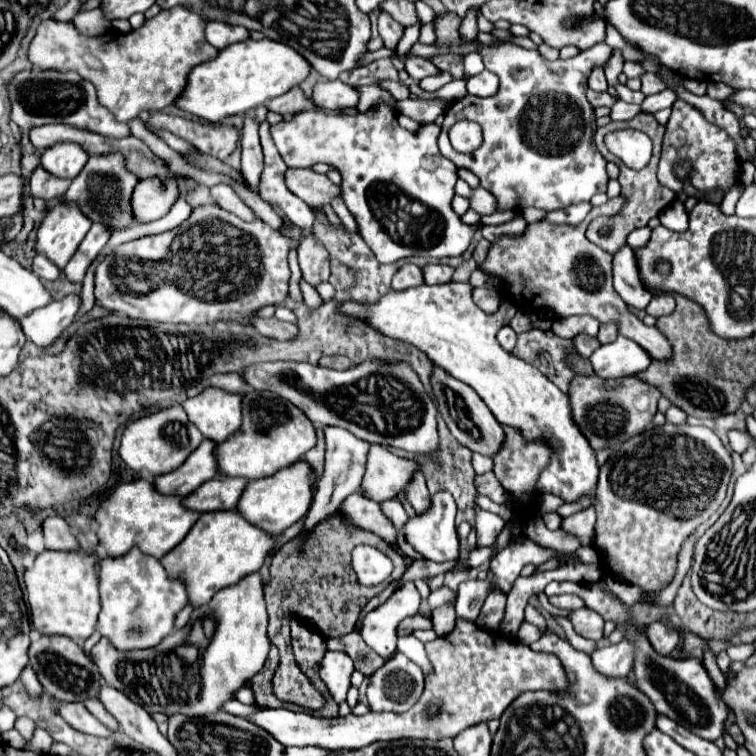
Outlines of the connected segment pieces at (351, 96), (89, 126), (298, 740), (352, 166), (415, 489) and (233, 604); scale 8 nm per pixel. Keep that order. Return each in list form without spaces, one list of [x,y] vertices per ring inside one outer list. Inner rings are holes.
[[[319,81],[313,85],[313,103],[317,107],[325,109],[343,109],[343,107],[355,107],[357,105],[357,89],[347,87],[345,83],[337,81]]]
[[[27,69],[19,71],[11,81],[7,83],[7,93],[11,101],[11,119],[21,127],[23,133],[23,169],[29,179],[31,171],[39,165],[39,155],[41,151],[35,151],[27,143],[27,131],[37,125],[45,123],[69,123],[87,131],[95,131],[107,137],[127,137],[129,127],[127,123],[119,123],[111,111],[107,111],[99,101],[97,101],[97,91],[95,87],[79,77],[75,71],[43,71],[43,69]]]
[[[457,619],[455,629],[439,637],[435,641],[425,643],[427,657],[433,665],[433,673],[425,675],[425,691],[421,699],[407,711],[407,713],[375,713],[369,711],[361,717],[347,715],[347,717],[335,717],[335,719],[319,719],[313,717],[305,711],[295,713],[289,709],[259,709],[253,715],[247,717],[253,725],[265,729],[269,735],[273,735],[281,745],[293,745],[293,747],[305,747],[305,745],[315,745],[323,749],[359,749],[365,747],[367,743],[375,741],[387,741],[387,739],[445,739],[445,737],[457,737],[463,729],[489,721],[489,719],[499,719],[501,713],[507,709],[507,705],[513,703],[517,695],[529,689],[547,689],[547,691],[561,691],[567,687],[567,675],[563,671],[563,665],[555,655],[543,655],[531,651],[527,645],[523,645],[519,639],[503,639],[499,633],[483,631],[477,627],[473,621],[467,619]]]
[[[381,99],[375,101],[375,103],[371,105],[371,109],[367,109],[365,113],[355,113],[355,115],[325,115],[325,113],[313,109],[313,111],[295,113],[289,121],[281,121],[281,123],[277,123],[277,125],[271,127],[271,137],[273,137],[275,145],[277,145],[277,149],[279,149],[281,157],[283,157],[283,161],[287,163],[287,167],[311,167],[311,165],[315,165],[315,163],[327,163],[327,165],[335,167],[335,169],[341,173],[341,177],[343,177],[343,181],[341,181],[343,201],[345,201],[347,209],[353,213],[353,217],[357,219],[361,237],[365,239],[365,243],[371,247],[371,251],[375,253],[377,261],[381,261],[381,263],[395,263],[395,261],[399,261],[399,259],[407,259],[407,257],[413,257],[413,255],[431,257],[431,259],[457,257],[457,255],[463,255],[465,249],[467,249],[469,243],[471,243],[471,237],[473,237],[473,233],[475,233],[475,227],[473,227],[473,225],[463,225],[463,223],[459,221],[459,217],[453,213],[453,209],[451,209],[451,201],[453,201],[453,195],[455,195],[453,187],[455,187],[455,183],[457,183],[457,167],[455,167],[451,161],[447,161],[447,159],[439,153],[439,149],[437,149],[437,137],[439,137],[439,133],[441,133],[441,127],[435,125],[435,123],[425,123],[425,125],[421,125],[421,127],[417,129],[417,133],[411,133],[411,131],[403,129],[403,127],[397,123],[395,109],[393,109],[389,103],[381,101]]]
[[[417,471],[411,477],[411,481],[403,489],[403,493],[405,493],[405,499],[411,503],[411,507],[415,509],[415,513],[423,513],[431,505],[431,499],[429,499],[429,493],[427,493],[427,485],[425,485],[425,477],[423,477],[421,471]]]
[[[259,571],[253,575],[243,577],[239,583],[233,587],[227,587],[223,591],[217,591],[213,599],[207,605],[197,607],[191,613],[189,623],[183,629],[173,631],[163,639],[161,649],[165,653],[171,653],[177,647],[199,647],[203,649],[201,655],[201,667],[199,667],[199,677],[201,677],[201,691],[195,701],[185,701],[185,715],[207,715],[219,711],[219,707],[231,699],[231,695],[247,683],[249,677],[253,677],[257,671],[261,671],[267,653],[269,653],[269,639],[267,639],[267,611],[265,611],[265,601],[263,601],[263,577]]]

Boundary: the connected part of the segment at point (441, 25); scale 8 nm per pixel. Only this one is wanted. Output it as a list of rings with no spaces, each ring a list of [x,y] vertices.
[[[449,13],[449,15],[437,15],[435,19],[435,33],[437,33],[437,43],[461,43],[459,39],[459,27],[461,19],[455,15],[455,13]]]

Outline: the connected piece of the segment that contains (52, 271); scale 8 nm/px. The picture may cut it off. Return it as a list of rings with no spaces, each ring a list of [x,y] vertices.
[[[35,255],[35,257],[33,257],[31,271],[33,271],[39,279],[45,279],[45,281],[55,281],[55,279],[59,277],[59,273],[61,273],[61,271],[59,271],[53,263],[49,263],[49,259],[43,257],[43,255]]]

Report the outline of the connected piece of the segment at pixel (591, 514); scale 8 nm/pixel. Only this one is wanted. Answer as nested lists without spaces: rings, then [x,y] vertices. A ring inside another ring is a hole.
[[[589,507],[589,509],[583,509],[583,511],[577,511],[577,513],[569,515],[567,519],[561,521],[561,529],[569,535],[575,535],[581,545],[593,545],[595,509]]]

